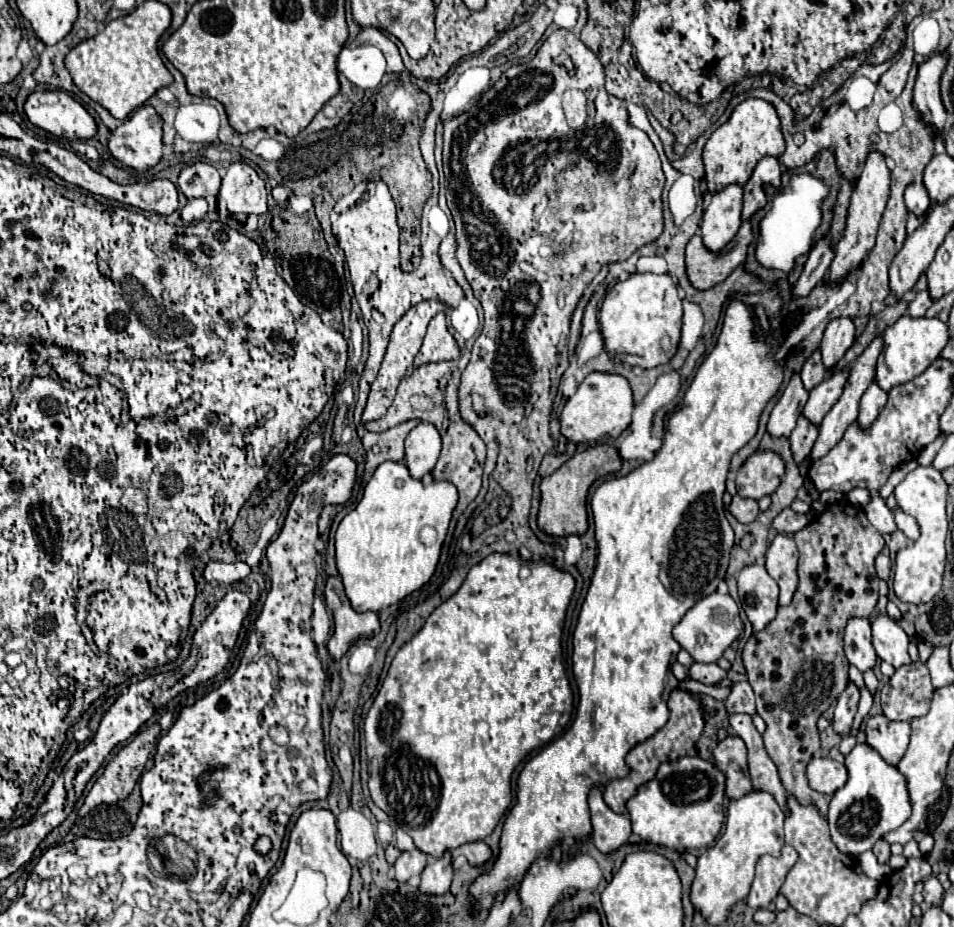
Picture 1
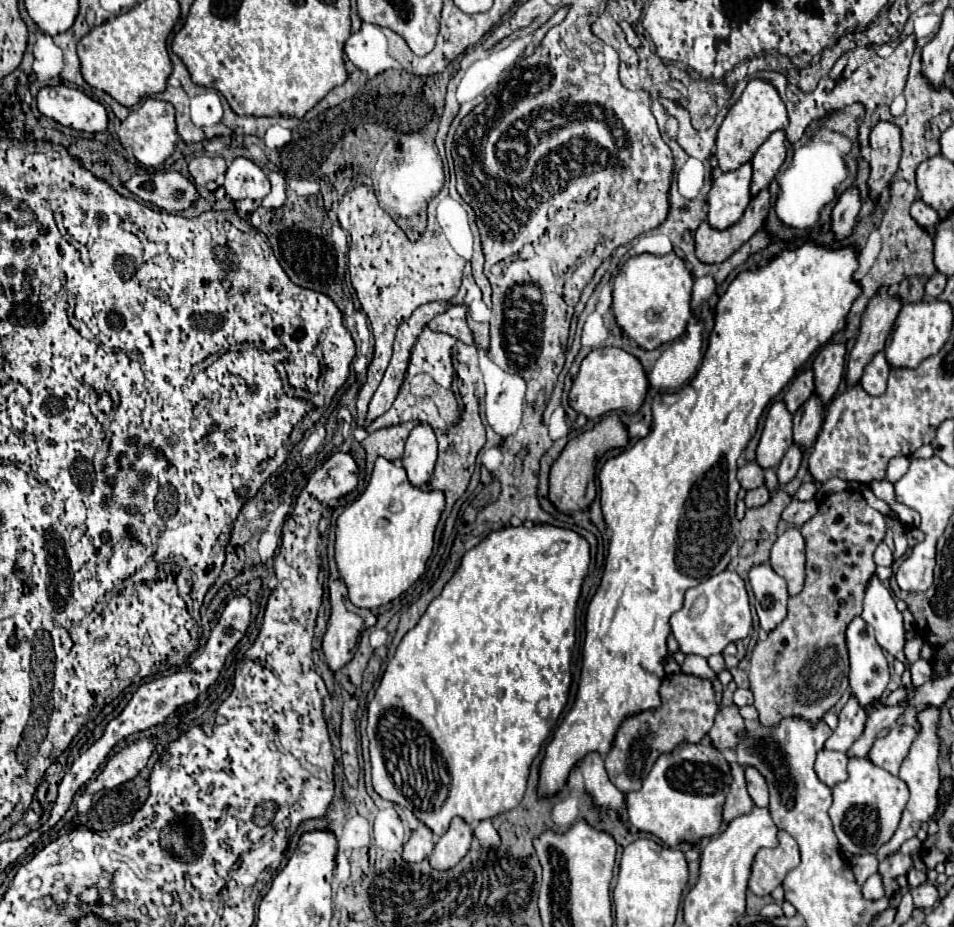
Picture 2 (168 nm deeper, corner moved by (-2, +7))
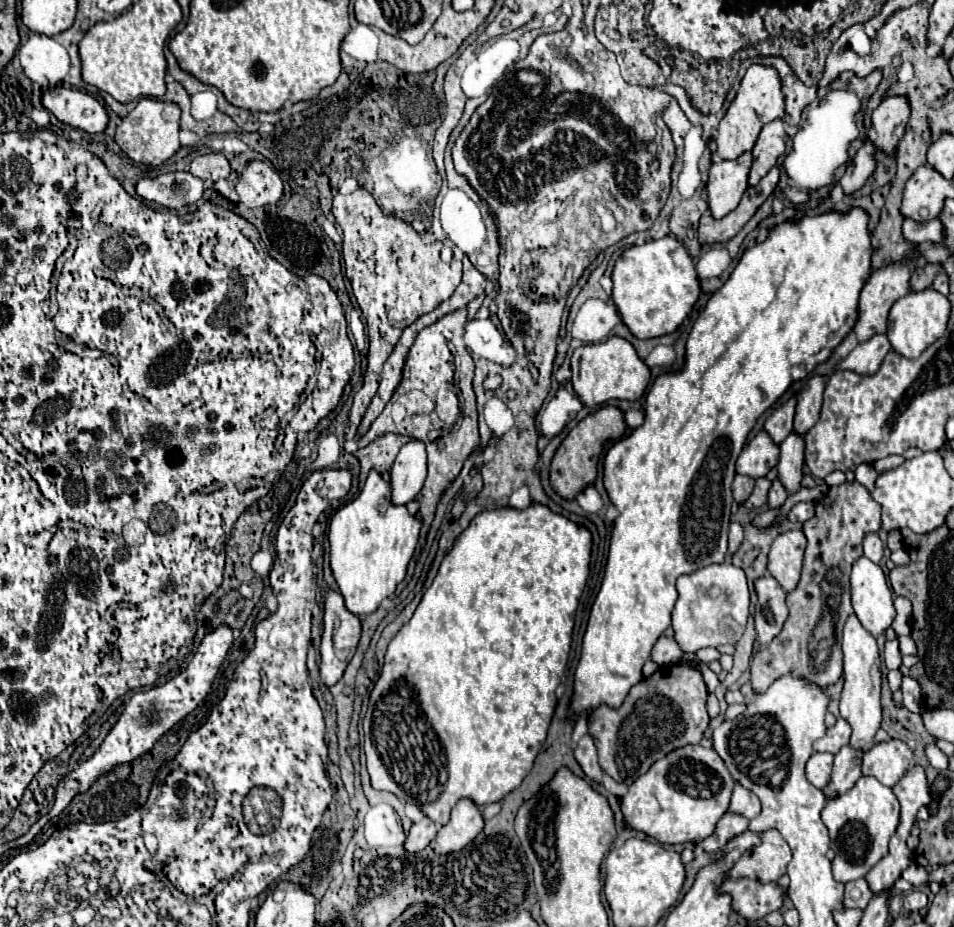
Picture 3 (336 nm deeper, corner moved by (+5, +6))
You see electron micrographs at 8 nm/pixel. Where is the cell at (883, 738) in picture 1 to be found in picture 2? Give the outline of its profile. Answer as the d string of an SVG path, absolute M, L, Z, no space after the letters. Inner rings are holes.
M903 725L899 729L891 729L885 737L875 739L871 751L869 751L869 759L887 769L889 773L897 775L899 773L899 765L903 763L913 739L915 739L917 731L909 725Z

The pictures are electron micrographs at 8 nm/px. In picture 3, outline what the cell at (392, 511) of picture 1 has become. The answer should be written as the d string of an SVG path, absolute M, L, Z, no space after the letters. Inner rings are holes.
M374 470L368 474L360 496L334 514L328 532L330 566L346 608L352 614L372 614L384 598L394 594L406 576L420 526L420 518L410 516L406 506L394 506L390 502L390 484Z

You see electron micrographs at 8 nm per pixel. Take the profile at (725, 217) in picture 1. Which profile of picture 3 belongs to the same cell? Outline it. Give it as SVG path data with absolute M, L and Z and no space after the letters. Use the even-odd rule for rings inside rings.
M744 152L736 160L720 160L708 170L708 206L712 216L722 218L736 208L748 188L748 172L752 152Z

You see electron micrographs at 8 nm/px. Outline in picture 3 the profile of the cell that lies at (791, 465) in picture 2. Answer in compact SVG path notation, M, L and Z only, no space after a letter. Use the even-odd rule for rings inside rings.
M776 478L772 482L772 488L770 488L770 496L768 496L768 506L770 508L780 508L784 504L784 500L788 498L788 494L784 492L784 486L780 484L780 480Z

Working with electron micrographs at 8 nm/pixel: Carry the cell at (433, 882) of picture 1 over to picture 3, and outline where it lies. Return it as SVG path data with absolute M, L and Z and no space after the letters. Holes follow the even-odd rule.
M464 798L454 806L450 822L438 830L432 848L434 852L440 854L462 850L482 832L482 828L484 828L482 808L474 804L470 798Z

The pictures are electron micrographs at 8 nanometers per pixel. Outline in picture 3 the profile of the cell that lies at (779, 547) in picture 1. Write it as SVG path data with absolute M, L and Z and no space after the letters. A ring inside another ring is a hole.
M802 530L782 532L768 554L768 572L778 580L778 584L790 592L800 582L802 558L806 548L806 536Z

